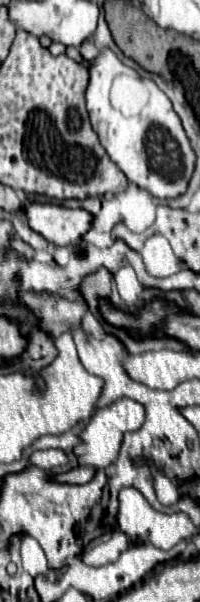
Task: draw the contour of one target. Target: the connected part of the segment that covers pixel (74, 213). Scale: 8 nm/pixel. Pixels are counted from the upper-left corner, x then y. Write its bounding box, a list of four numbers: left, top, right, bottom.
[25,204,93,240]

